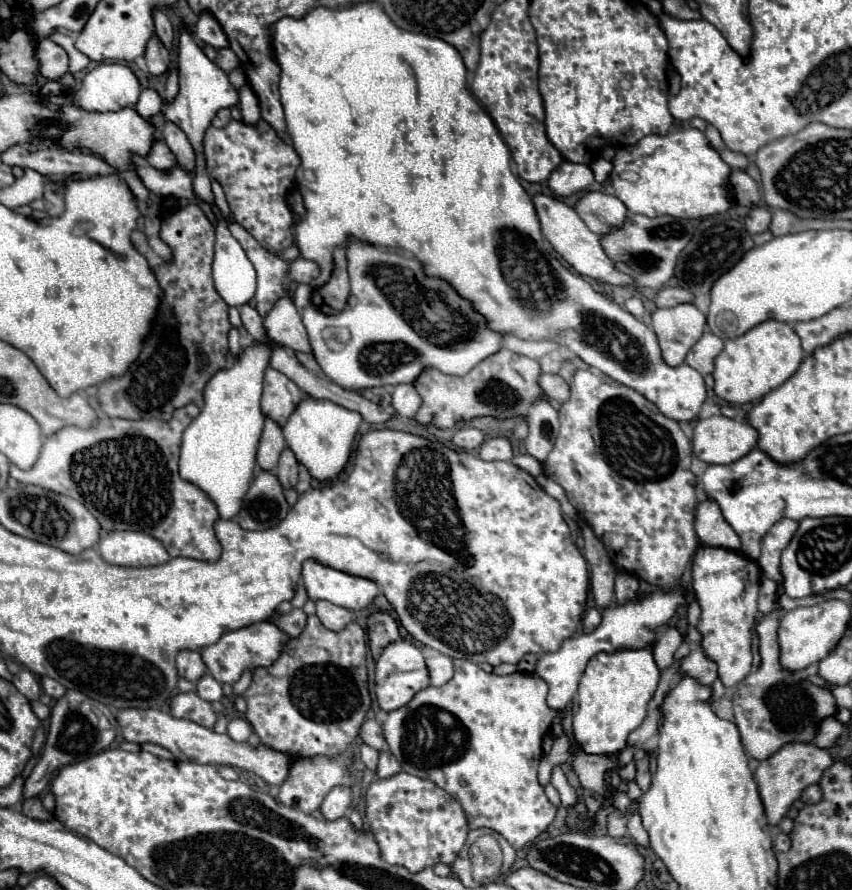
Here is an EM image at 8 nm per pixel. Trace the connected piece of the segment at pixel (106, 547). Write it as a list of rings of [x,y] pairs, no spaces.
[[[113,531],[99,541],[101,557],[111,565],[149,567],[163,565],[171,557],[165,547],[141,531]]]

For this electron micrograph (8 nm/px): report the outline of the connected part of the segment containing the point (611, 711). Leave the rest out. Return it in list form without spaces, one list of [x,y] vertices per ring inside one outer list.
[[[651,645],[643,649],[597,653],[579,683],[579,711],[573,717],[577,745],[587,753],[615,753],[625,749],[627,735],[637,729],[647,715],[647,703],[657,689],[659,675]]]

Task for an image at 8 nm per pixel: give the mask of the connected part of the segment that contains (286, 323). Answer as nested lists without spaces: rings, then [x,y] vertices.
[[[289,297],[279,299],[275,307],[269,311],[269,315],[265,317],[265,329],[267,329],[267,335],[275,343],[287,345],[301,353],[311,353],[311,345],[309,345],[305,327]]]

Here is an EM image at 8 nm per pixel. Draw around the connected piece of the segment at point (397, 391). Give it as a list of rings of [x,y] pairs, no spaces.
[[[397,385],[393,389],[391,407],[399,417],[415,417],[417,409],[421,407],[421,397],[413,385]]]

